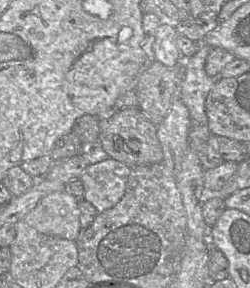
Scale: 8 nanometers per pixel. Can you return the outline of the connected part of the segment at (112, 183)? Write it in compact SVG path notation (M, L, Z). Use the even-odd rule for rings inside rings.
M112 158L88 165L79 177L84 186L84 199L99 213L113 207L124 195L130 169L126 164Z

